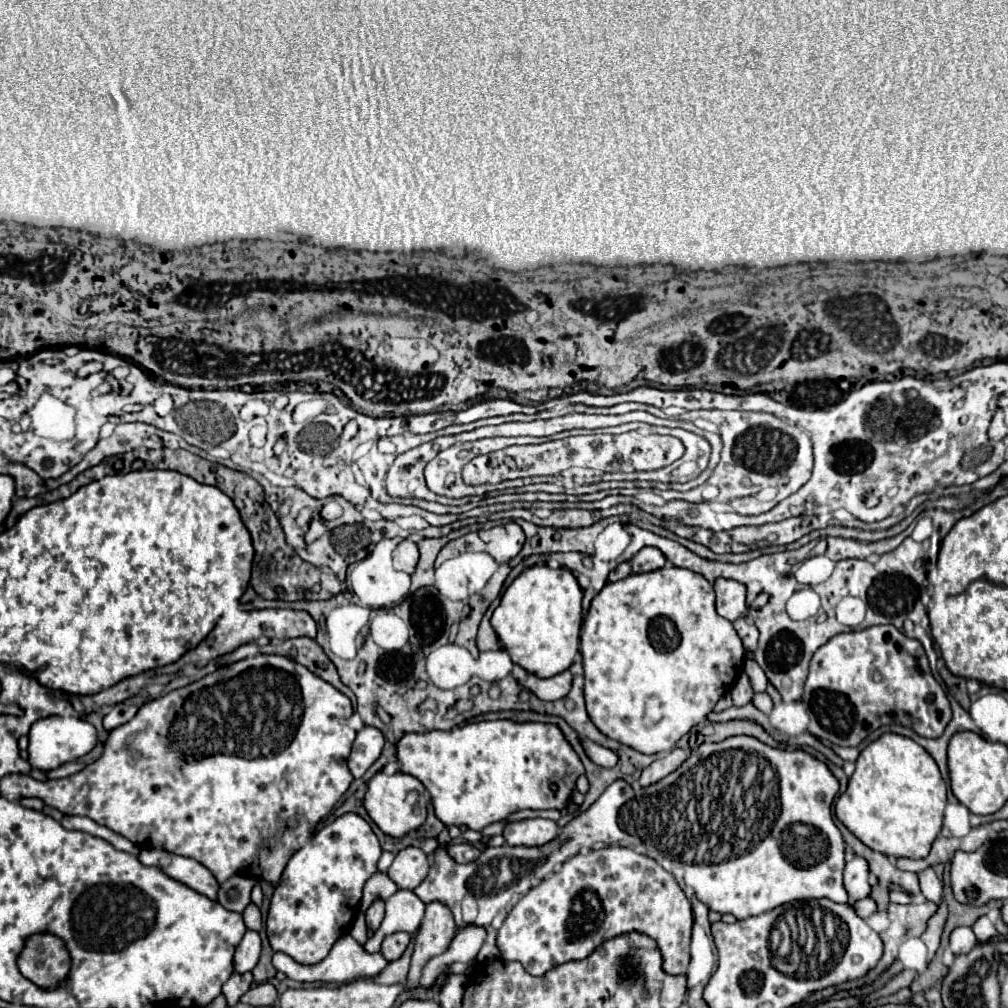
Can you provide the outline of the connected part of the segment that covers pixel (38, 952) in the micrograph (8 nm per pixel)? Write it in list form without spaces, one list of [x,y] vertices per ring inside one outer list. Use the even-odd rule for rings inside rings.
[[[37,932],[25,940],[17,956],[19,972],[43,990],[55,990],[69,978],[71,954],[65,942],[49,932]]]

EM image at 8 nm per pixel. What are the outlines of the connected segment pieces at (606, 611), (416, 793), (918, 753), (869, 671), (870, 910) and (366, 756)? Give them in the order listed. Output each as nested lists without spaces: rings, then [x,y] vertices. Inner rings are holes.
[[[659,568],[645,574],[631,574],[619,582],[607,582],[605,588],[593,598],[591,608],[585,616],[583,628],[581,628],[581,656],[585,666],[585,702],[587,702],[587,714],[593,720],[593,724],[609,738],[631,746],[637,752],[643,754],[659,754],[659,752],[671,752],[681,736],[685,736],[695,724],[703,722],[707,714],[713,710],[717,700],[729,692],[729,688],[735,684],[735,680],[743,672],[745,664],[745,648],[741,644],[741,638],[737,636],[733,624],[725,618],[721,618],[715,612],[715,592],[713,586],[699,574],[687,570],[687,568]]]
[[[379,772],[369,780],[369,788],[365,794],[365,810],[371,816],[371,820],[381,828],[383,834],[401,838],[401,836],[409,834],[411,830],[417,830],[419,826],[423,826],[423,822],[427,818],[425,788],[415,776],[409,776],[403,772],[387,776],[387,774]]]
[[[883,734],[879,740],[871,742],[857,758],[857,768],[853,776],[849,778],[849,786],[835,804],[835,816],[839,818],[843,826],[849,828],[851,834],[855,834],[871,850],[885,854],[889,858],[919,860],[929,854],[933,840],[941,832],[943,810],[947,804],[945,794],[947,794],[947,788],[943,784],[939,768],[935,760],[927,756],[927,750],[923,746],[899,734]]]
[[[871,626],[871,628],[865,628],[861,632],[849,632],[849,634],[837,634],[833,636],[827,644],[823,644],[815,654],[813,654],[813,660],[811,660],[811,666],[809,666],[809,678],[805,682],[805,694],[803,694],[803,702],[807,704],[807,712],[809,712],[809,732],[819,738],[821,742],[825,744],[837,744],[837,746],[859,746],[873,730],[881,728],[881,726],[887,726],[887,724],[901,724],[901,726],[907,726],[911,728],[915,734],[923,736],[923,738],[939,738],[949,720],[951,720],[951,706],[949,706],[949,700],[943,692],[943,688],[939,686],[939,682],[933,678],[931,670],[929,670],[929,662],[927,662],[927,656],[925,656],[925,650],[923,646],[913,640],[913,638],[907,638],[905,634],[901,634],[895,626]]]
[[[873,898],[857,900],[857,902],[853,904],[853,908],[855,908],[855,912],[857,912],[861,918],[869,918],[869,916],[873,916],[873,914],[877,912],[877,904],[875,904]]]
[[[365,726],[361,732],[357,732],[349,756],[349,770],[355,778],[361,778],[367,772],[367,768],[381,756],[383,744],[385,744],[383,734],[373,726]]]

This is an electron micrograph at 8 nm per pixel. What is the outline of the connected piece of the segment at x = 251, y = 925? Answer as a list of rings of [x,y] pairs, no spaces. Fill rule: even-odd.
[[[253,902],[245,908],[243,920],[245,920],[247,930],[255,930],[255,932],[261,930],[261,912],[259,912],[259,908],[257,908]]]

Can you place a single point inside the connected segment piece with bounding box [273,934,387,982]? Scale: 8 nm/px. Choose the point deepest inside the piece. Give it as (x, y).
(347, 960)

